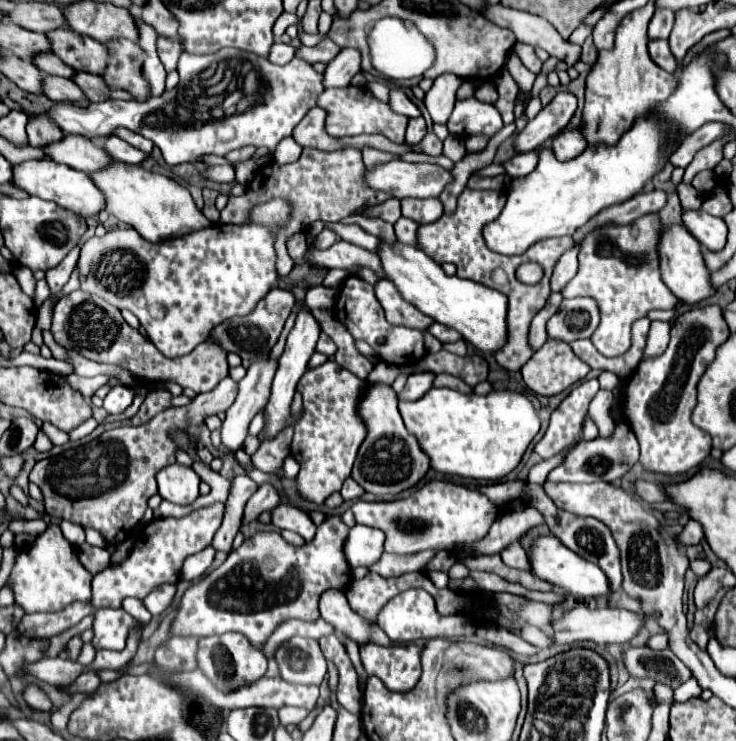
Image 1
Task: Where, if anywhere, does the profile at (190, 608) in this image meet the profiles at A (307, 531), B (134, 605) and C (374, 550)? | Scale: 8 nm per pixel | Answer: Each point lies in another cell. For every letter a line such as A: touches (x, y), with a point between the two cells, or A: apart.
A: touches (314, 535)
B: apart
C: touches (343, 550)

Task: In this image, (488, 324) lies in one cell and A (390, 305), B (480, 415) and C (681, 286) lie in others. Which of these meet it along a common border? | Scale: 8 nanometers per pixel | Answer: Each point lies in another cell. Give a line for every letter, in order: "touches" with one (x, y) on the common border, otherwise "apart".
A: touches (407, 300)
B: apart
C: apart

